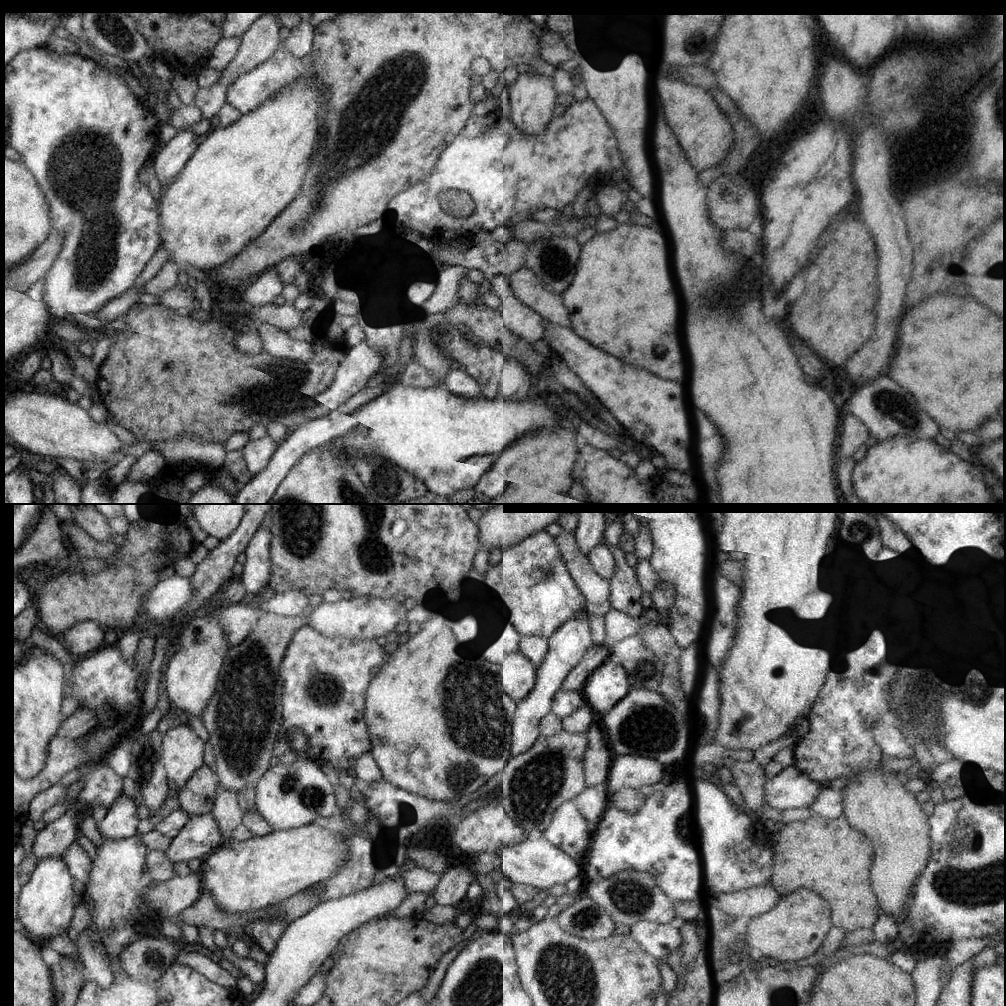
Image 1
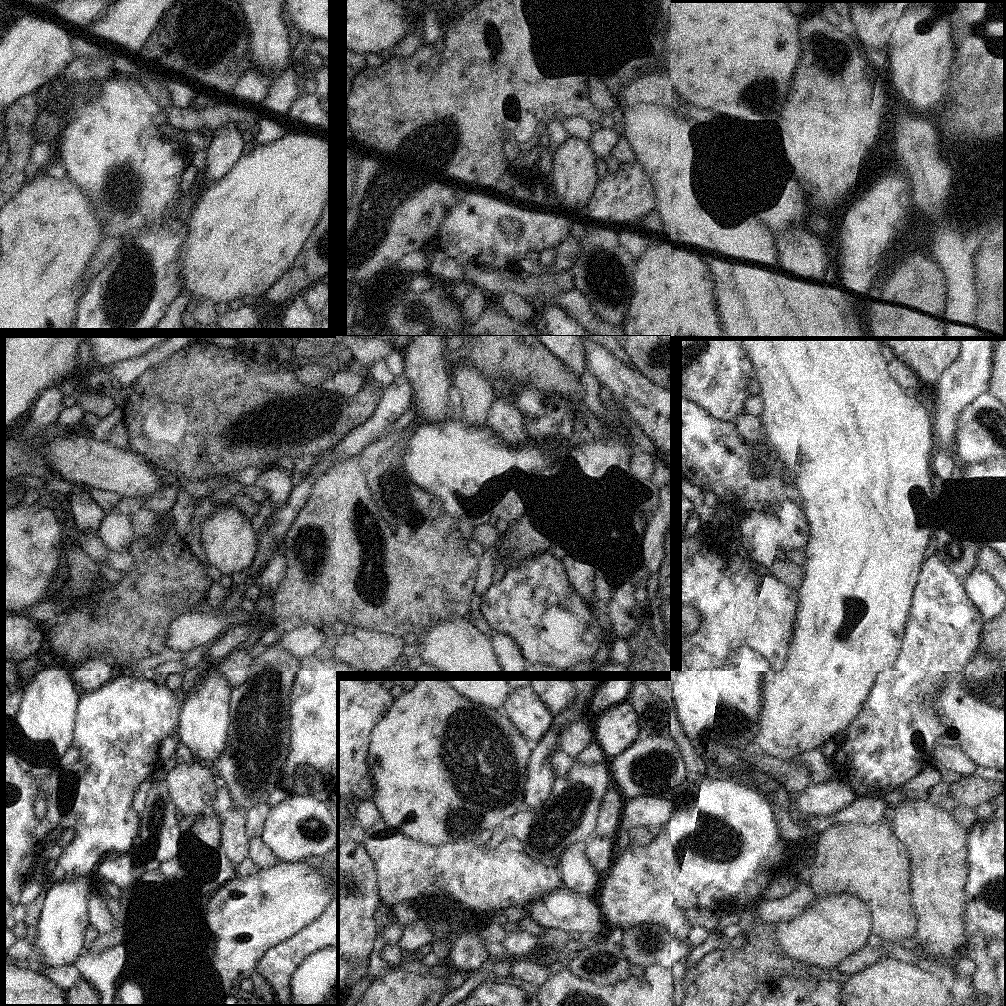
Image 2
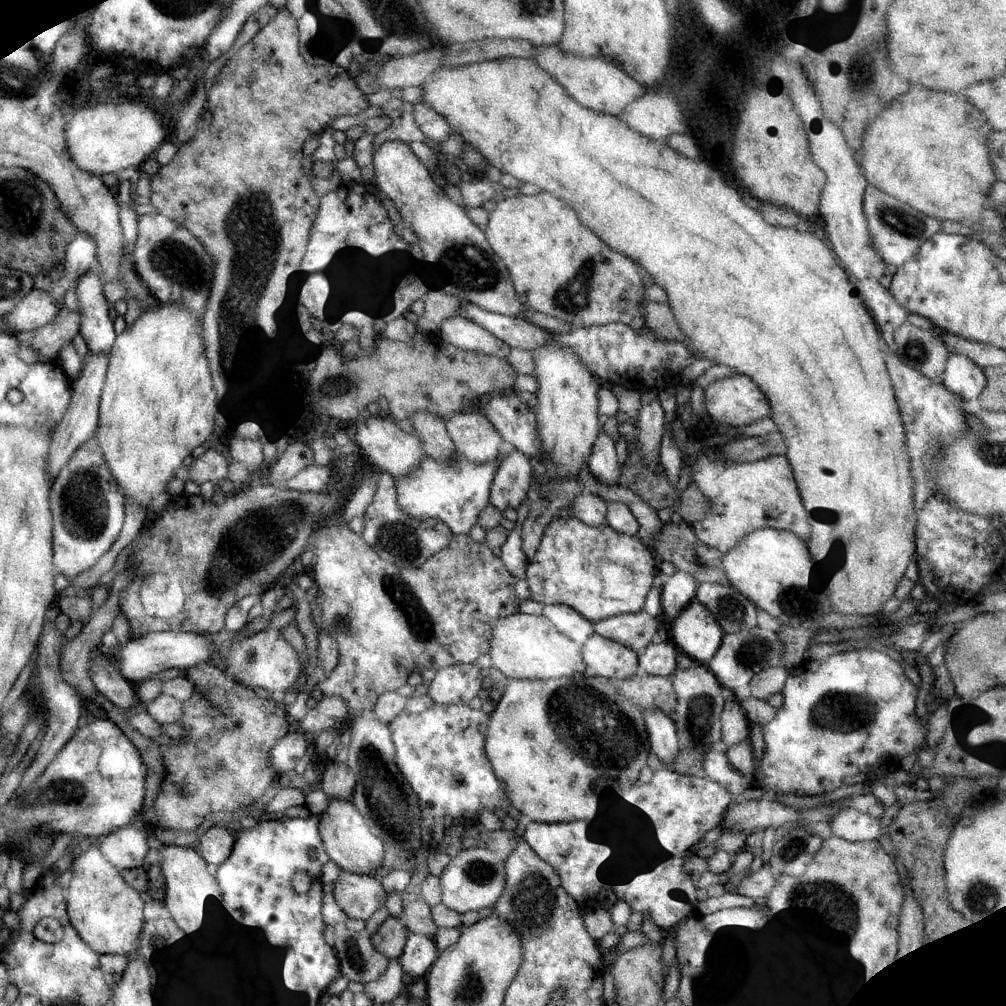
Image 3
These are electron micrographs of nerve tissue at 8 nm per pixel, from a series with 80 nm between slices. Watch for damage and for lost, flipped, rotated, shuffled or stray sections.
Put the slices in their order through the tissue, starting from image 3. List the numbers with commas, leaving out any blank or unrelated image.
3, 2, 1

